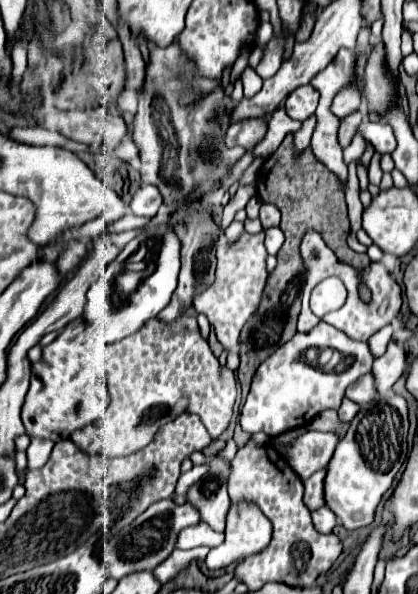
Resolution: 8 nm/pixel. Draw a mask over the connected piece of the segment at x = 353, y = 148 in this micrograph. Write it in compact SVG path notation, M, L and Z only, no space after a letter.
M354 135L354 139L352 139L352 143L344 149L344 163L346 165L350 165L352 161L356 161L362 153L364 153L364 147L366 147L366 141L364 141L364 137L360 137L360 135Z

